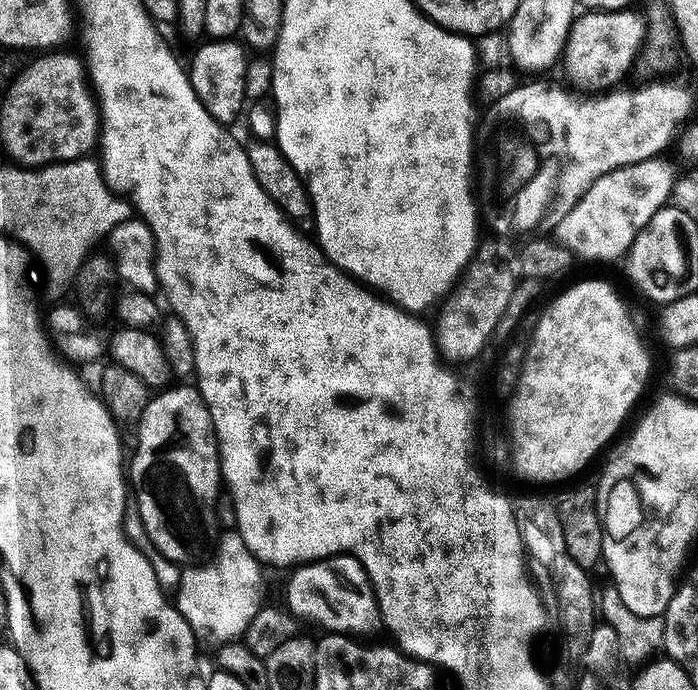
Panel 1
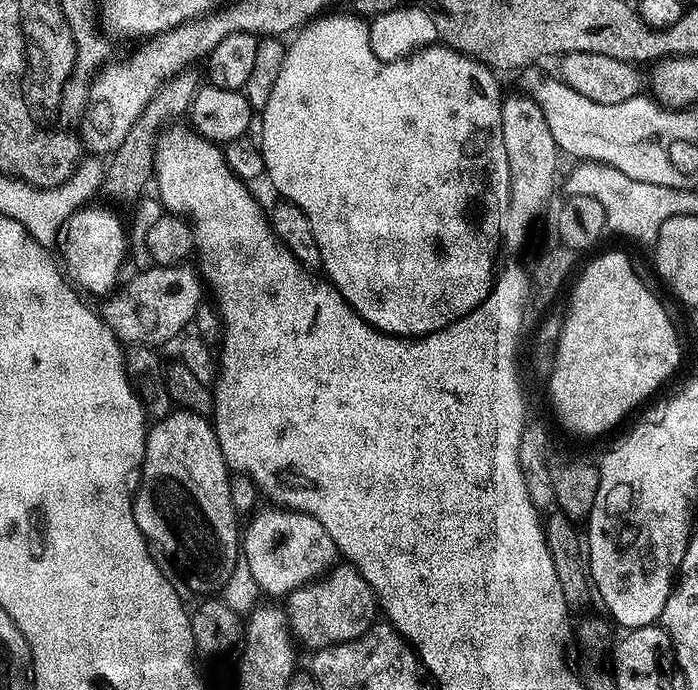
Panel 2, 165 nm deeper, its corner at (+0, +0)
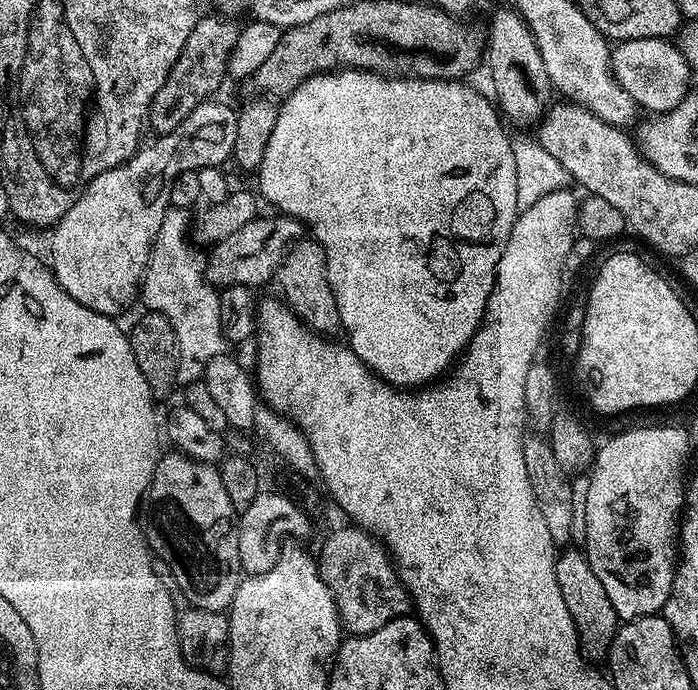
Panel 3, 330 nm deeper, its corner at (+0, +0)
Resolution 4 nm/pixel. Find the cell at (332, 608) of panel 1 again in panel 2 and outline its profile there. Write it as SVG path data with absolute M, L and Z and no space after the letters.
M279 506L257 511L242 534L242 559L249 564L254 581L261 593L287 597L289 592L302 588L323 577L333 567L338 553L326 526L305 512L289 512Z

